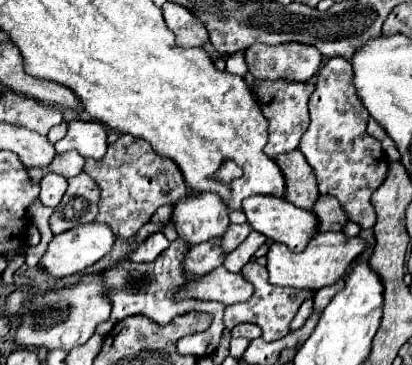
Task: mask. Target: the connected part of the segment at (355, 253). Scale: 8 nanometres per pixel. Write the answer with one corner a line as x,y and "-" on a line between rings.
316,232
312,240
306,244
302,252
292,252
284,244
272,244
268,250
268,274
274,286
290,286
290,288
306,288
306,290
320,290
324,286
332,286
340,280
346,268
360,256
366,248
362,238
348,238
342,232

